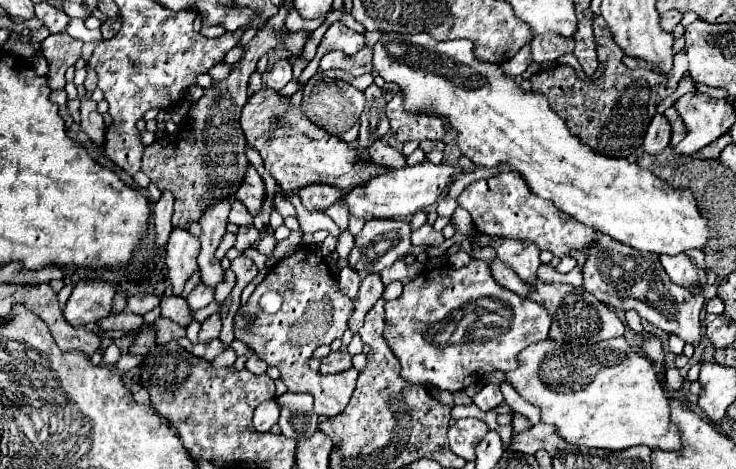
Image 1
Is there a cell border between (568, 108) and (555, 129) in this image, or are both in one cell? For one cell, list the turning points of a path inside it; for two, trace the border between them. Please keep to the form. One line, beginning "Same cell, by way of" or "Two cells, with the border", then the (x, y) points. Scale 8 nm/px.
Two cells, with the border (531, 92), (546, 96), (551, 109), (561, 119), (566, 121), (569, 131), (575, 134), (582, 144), (587, 144), (592, 150), (607, 157), (631, 159)

